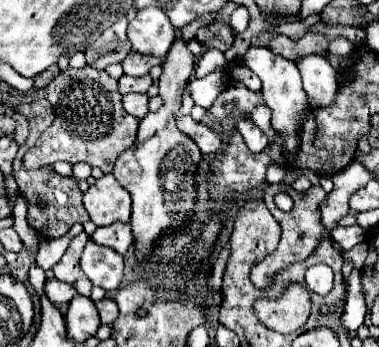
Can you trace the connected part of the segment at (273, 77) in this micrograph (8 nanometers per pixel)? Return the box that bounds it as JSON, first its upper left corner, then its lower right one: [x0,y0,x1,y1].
[245,46,307,152]

